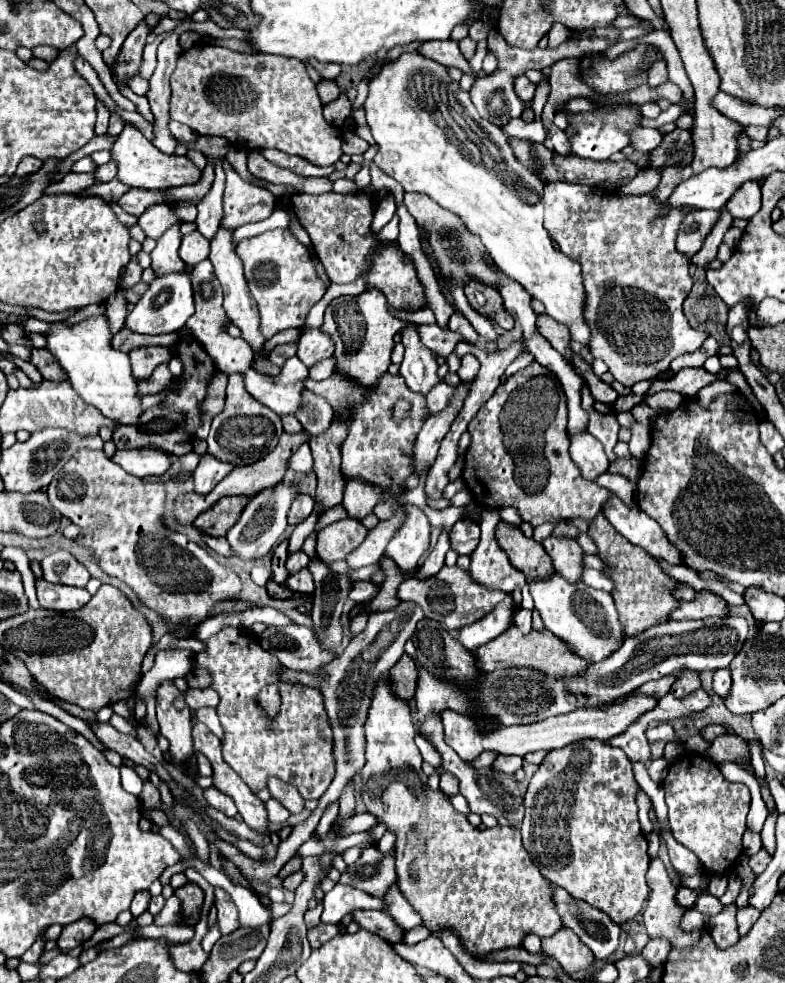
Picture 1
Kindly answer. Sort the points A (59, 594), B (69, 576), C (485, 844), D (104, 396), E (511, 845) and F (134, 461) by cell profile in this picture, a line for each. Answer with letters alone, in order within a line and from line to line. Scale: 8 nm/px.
A
B
C E
D
F

